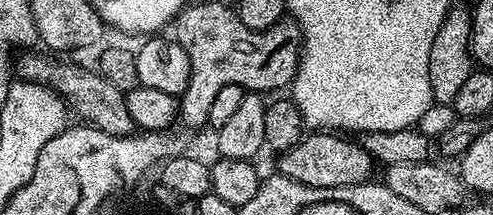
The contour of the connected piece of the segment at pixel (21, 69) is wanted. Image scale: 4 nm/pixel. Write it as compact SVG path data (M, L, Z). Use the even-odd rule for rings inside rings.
M22 53L16 59L16 75L19 80L39 83L50 87L66 100L69 110L79 115L79 120L107 131L113 135L128 135L135 130L134 121L128 113L128 105L123 91L116 89L97 70L89 71L86 67L77 67L74 63L61 63L61 58L46 55ZM54 58L54 59L49 59Z

